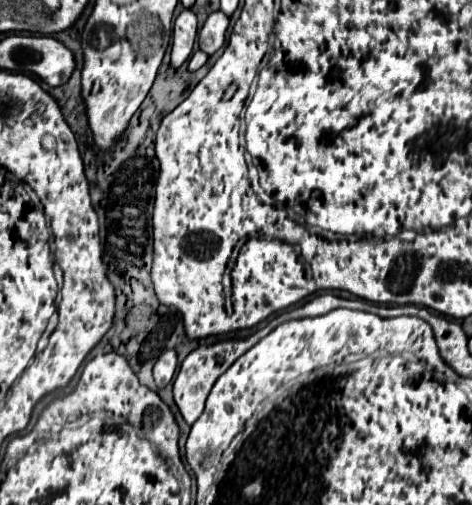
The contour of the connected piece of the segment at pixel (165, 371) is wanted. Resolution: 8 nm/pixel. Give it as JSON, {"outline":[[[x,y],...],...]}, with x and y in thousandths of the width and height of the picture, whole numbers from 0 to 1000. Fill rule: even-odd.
{"outline":[[[350,695],[333,711],[333,719],[324,727],[324,747],[328,747],[333,766],[350,766],[367,750],[371,727],[375,727],[375,703],[371,703],[371,695]]]}

